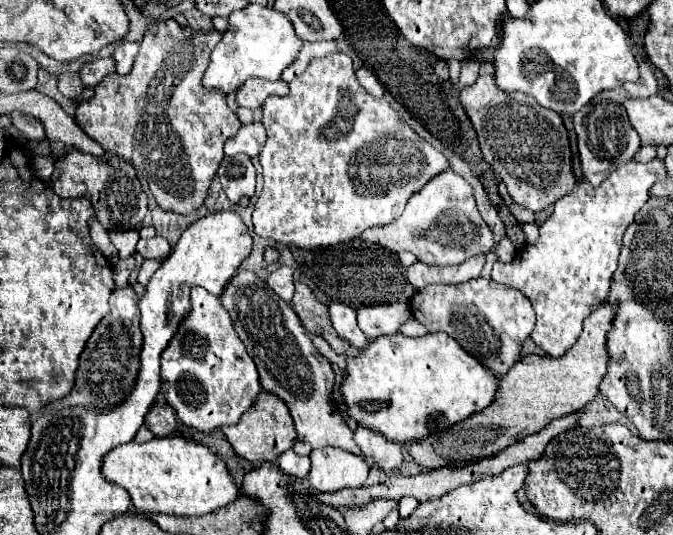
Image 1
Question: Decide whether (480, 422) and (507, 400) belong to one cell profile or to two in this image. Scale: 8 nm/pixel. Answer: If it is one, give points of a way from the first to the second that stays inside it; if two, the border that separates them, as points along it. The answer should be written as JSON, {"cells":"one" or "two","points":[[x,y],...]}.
{"cells":"one","points":[[497,413]]}

